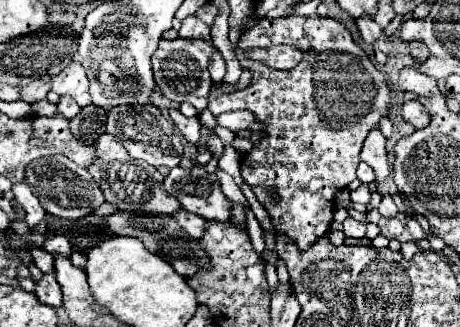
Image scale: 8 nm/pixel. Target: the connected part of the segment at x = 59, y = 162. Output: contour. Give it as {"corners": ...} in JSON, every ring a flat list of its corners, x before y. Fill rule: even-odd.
{"corners":[[65,155,39,157,33,163,29,163,29,167,25,169,25,183,39,197,41,207,47,213,51,213,55,217,63,217,63,219,81,219,91,209,99,207,105,201,99,185,93,181,89,171,79,167,77,163,73,163]]}

